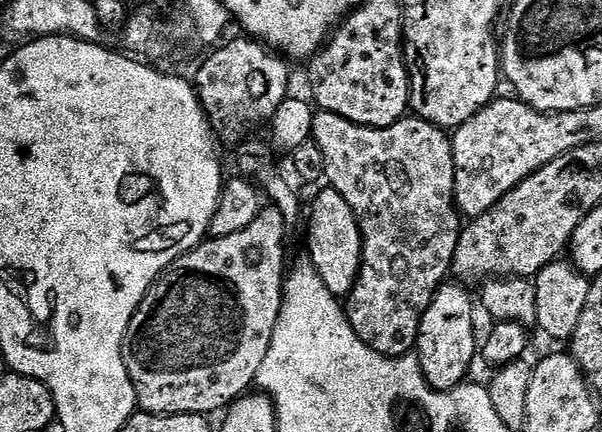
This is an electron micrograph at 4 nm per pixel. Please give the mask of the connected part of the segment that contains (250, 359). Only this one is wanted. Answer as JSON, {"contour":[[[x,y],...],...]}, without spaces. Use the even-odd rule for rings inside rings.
{"contour":[[[265,206],[255,218],[255,222],[251,222],[251,226],[247,226],[247,230],[206,239],[186,256],[180,256],[166,272],[162,272],[159,279],[151,286],[149,293],[143,298],[137,313],[131,318],[131,322],[127,326],[125,341],[121,347],[123,362],[127,366],[127,374],[133,383],[140,411],[152,412],[159,416],[177,416],[181,412],[210,414],[209,412],[219,411],[218,413],[220,413],[254,387],[259,374],[259,366],[263,366],[263,358],[267,358],[267,350],[271,346],[275,322],[279,318],[283,299],[283,273],[287,268],[287,260],[285,264],[285,231],[287,231],[287,225],[279,210],[272,206]]]}

